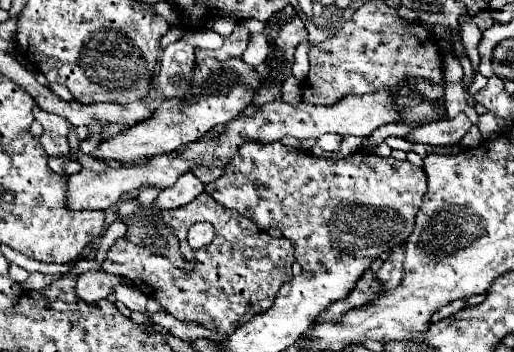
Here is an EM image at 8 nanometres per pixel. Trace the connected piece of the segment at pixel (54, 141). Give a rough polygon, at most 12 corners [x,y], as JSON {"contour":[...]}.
{"contour":[[33,107],[43,125],[39,143],[49,155],[49,167],[61,173],[69,157],[71,123]]}

